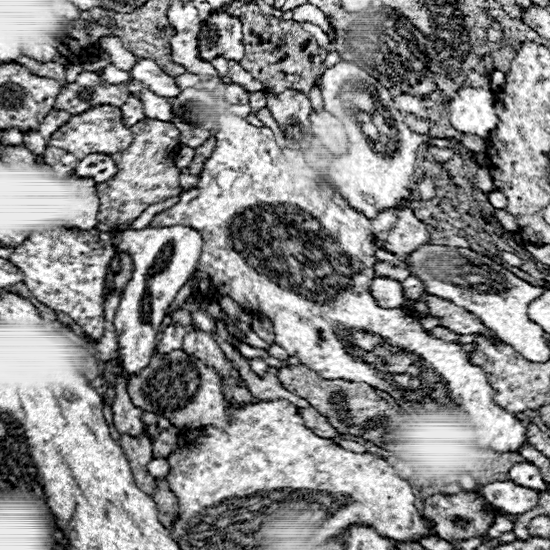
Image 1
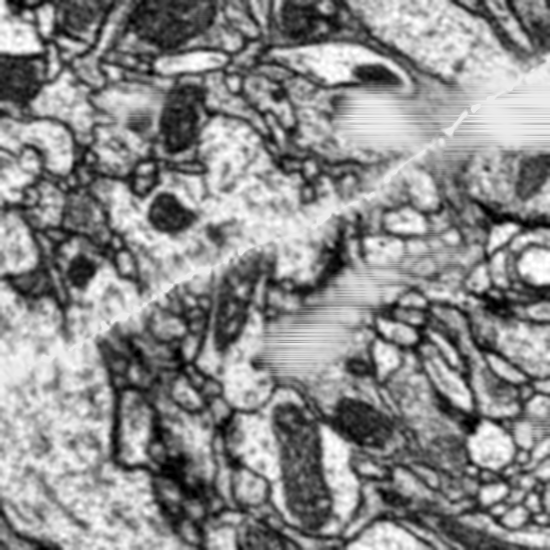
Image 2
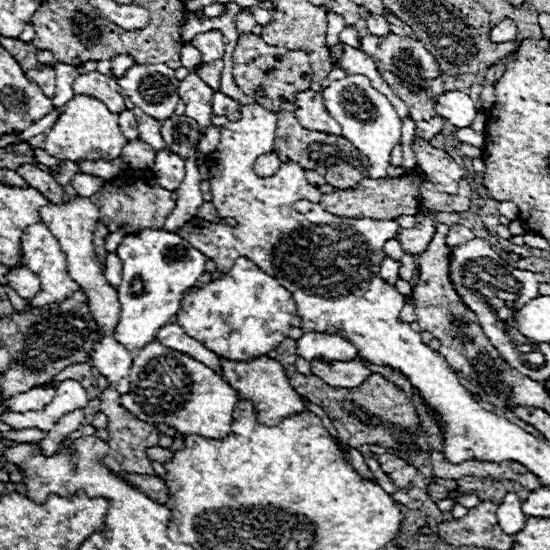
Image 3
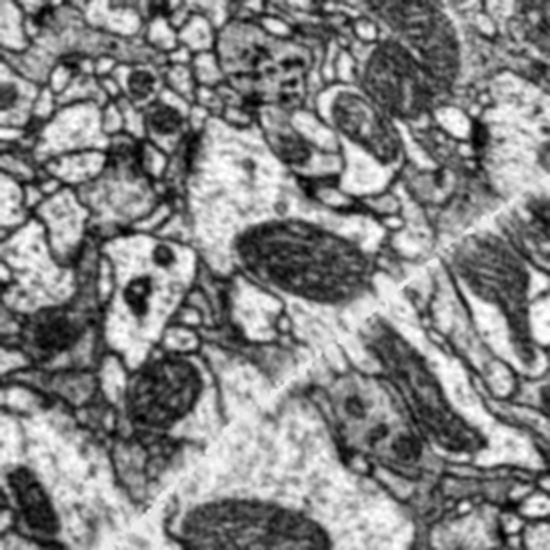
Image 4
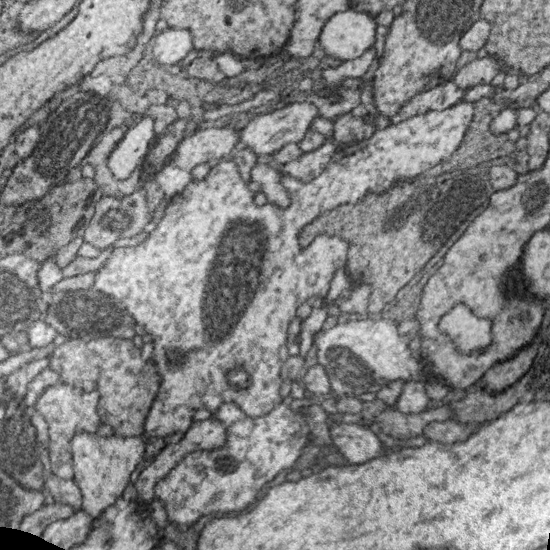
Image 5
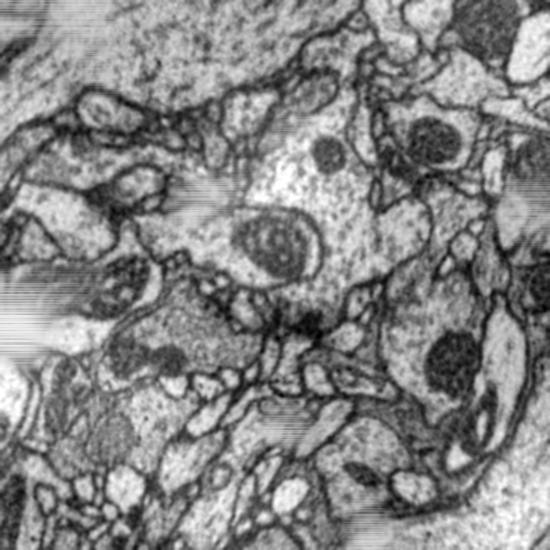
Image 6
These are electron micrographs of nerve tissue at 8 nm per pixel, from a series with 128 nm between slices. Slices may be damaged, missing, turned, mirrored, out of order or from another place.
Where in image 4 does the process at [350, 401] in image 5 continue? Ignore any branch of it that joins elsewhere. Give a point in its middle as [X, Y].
[182, 339]

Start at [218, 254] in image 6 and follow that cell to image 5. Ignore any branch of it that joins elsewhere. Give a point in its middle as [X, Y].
[361, 357]

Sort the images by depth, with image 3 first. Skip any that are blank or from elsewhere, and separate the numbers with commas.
3, 4, 1, 5, 2, 6

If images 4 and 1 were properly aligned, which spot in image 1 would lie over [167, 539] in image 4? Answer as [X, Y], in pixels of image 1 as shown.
[152, 540]

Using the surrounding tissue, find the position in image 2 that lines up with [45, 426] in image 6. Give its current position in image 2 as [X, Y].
[429, 511]

